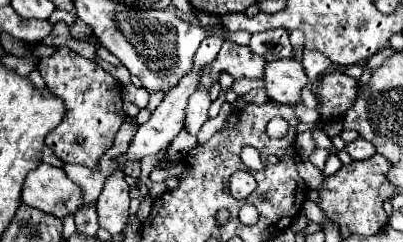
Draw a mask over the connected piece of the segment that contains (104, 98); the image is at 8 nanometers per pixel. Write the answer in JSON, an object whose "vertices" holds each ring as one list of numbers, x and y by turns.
{"vertices":[[57,47,53,57,39,59,37,69,45,79,47,89,61,97,67,107,63,123,47,135,45,145,53,149,57,159,61,159,63,163,75,163,95,169,101,155,113,145,119,127,127,119,123,111,121,85,95,61,77,55,69,47]]}

